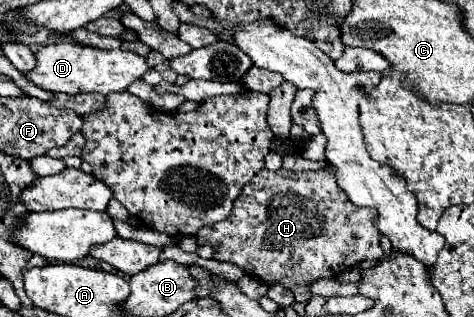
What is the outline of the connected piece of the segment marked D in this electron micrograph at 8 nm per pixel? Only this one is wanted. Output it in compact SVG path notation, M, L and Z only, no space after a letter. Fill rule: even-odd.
M52 43L36 49L34 53L36 65L32 71L24 73L28 81L34 85L52 91L52 93L102 93L108 95L112 91L126 91L130 83L136 79L142 79L142 75L150 69L146 65L146 59L132 53L132 51L96 51L92 47L80 45L80 43Z

